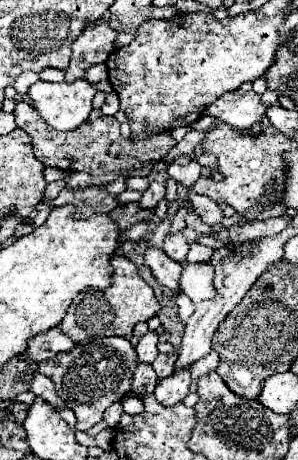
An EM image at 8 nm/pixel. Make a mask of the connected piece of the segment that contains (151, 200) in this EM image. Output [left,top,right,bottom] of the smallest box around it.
[138,161,168,209]

